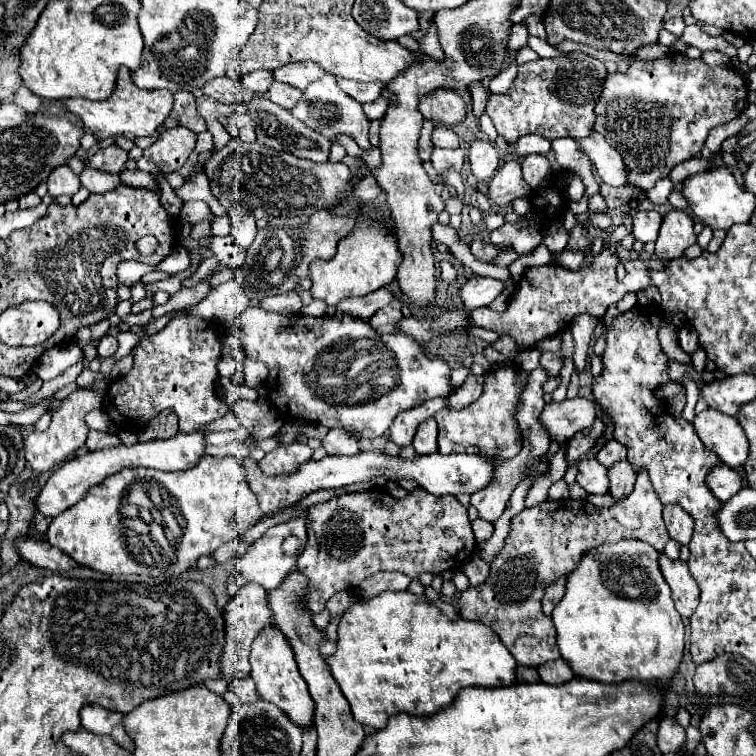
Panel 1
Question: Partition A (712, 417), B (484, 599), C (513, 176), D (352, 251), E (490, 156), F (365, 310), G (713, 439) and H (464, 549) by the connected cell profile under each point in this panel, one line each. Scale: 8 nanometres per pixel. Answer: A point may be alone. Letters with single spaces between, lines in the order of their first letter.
A G
B
C
D
E
F
H

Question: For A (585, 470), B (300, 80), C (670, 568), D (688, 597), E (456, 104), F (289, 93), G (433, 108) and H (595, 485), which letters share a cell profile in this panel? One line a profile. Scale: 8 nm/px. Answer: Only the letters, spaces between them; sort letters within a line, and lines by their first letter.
A H
B
C D
E G
F

